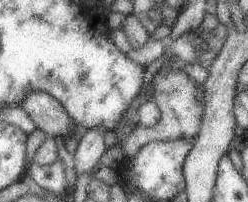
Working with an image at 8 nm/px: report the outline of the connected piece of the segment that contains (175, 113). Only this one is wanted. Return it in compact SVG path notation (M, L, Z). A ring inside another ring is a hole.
M171 56L169 63L162 67L153 78L151 95L153 102L160 111L158 122L151 127L143 127L137 124L134 130L123 140L122 148L126 158L132 158L138 149L150 141L173 141L176 139L192 139L197 135L203 115L203 104L197 99L199 90L197 83L188 76L180 67L183 62L177 57Z

